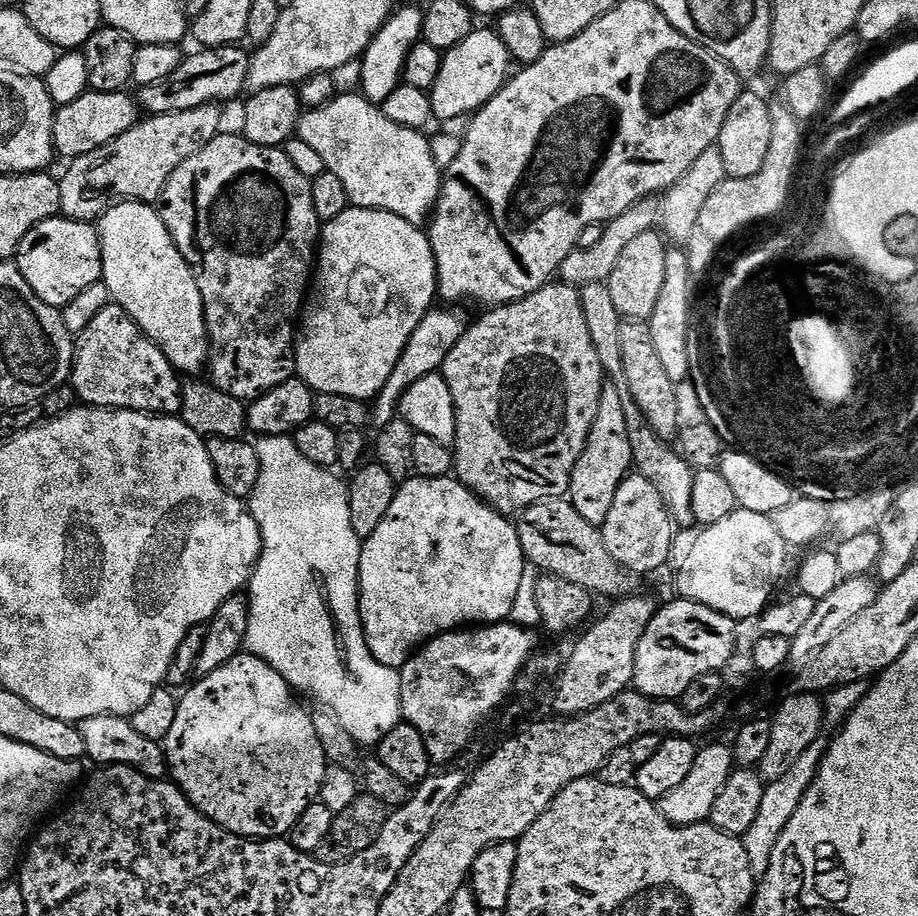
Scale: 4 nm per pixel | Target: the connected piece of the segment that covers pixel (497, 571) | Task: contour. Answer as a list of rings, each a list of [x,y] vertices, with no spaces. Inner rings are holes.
[[[413,475],[396,489],[394,502],[378,530],[360,545],[360,617],[370,654],[397,670],[435,636],[465,626],[507,621],[526,567],[516,524],[451,475],[427,480]]]

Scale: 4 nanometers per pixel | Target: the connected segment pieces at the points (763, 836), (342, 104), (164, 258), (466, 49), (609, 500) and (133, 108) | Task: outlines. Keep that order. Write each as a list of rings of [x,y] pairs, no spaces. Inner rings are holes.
[[[827,739],[815,740],[809,748],[802,750],[802,758],[798,758],[798,762],[794,762],[794,766],[790,766],[790,770],[786,770],[782,778],[771,781],[765,787],[762,806],[758,806],[758,818],[754,818],[750,830],[746,830],[742,838],[746,846],[746,858],[750,858],[750,870],[753,876],[759,878],[766,874],[770,866],[770,858],[774,854],[774,846],[778,846],[778,838],[782,838],[782,830],[786,830],[790,818],[794,818],[794,810],[798,810],[798,802],[802,802],[810,782],[816,777],[822,758],[828,751],[828,745]]]
[[[340,94],[325,108],[305,111],[298,129],[298,139],[311,146],[324,161],[327,171],[334,173],[342,186],[346,186],[351,207],[398,214],[398,218],[406,218],[406,222],[417,226],[423,225],[433,215],[436,203],[440,201],[442,183],[442,169],[432,153],[432,141],[424,135],[423,131],[415,132],[406,126],[398,126],[398,122],[390,122],[383,107],[373,104],[363,94]]]
[[[135,202],[116,204],[100,217],[98,231],[100,234],[100,245],[102,246],[102,266],[104,267],[102,282],[110,290],[114,303],[122,310],[126,310],[129,318],[158,345],[162,350],[162,354],[166,354],[168,361],[176,367],[177,373],[200,372],[203,368],[205,371],[206,365],[210,360],[210,341],[208,339],[208,323],[206,322],[206,314],[204,313],[204,303],[202,302],[202,290],[198,290],[198,282],[194,278],[192,267],[188,265],[186,258],[178,250],[178,246],[174,242],[170,230],[166,230],[166,222],[162,222],[159,211],[151,204],[138,204]]]
[[[477,27],[459,46],[444,53],[442,70],[438,70],[438,82],[431,90],[432,115],[437,121],[471,117],[486,107],[510,79],[510,57],[499,31]]]
[[[605,383],[598,414],[594,418],[594,426],[588,435],[586,446],[574,466],[572,481],[567,495],[570,497],[574,510],[586,518],[586,522],[602,526],[610,515],[610,505],[614,503],[614,494],[618,494],[618,486],[633,471],[632,451],[630,450],[630,430],[626,426],[625,397],[620,396],[621,389],[617,385]]]
[[[86,91],[77,100],[69,104],[57,107],[52,118],[52,147],[55,155],[65,156],[65,161],[71,162],[80,156],[90,154],[102,146],[112,144],[114,138],[126,134],[142,120],[142,109],[135,99],[128,97],[127,91],[122,92],[94,92]]]

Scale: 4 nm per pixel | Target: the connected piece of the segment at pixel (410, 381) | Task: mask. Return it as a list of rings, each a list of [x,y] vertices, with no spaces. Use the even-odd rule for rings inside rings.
[[[436,306],[428,312],[422,322],[418,322],[418,330],[410,334],[410,342],[406,344],[406,350],[402,352],[402,358],[398,366],[394,366],[394,374],[382,386],[380,393],[374,397],[374,403],[370,408],[370,420],[377,429],[386,427],[392,420],[397,419],[400,399],[418,382],[418,378],[426,378],[430,374],[440,372],[443,369],[446,358],[450,358],[450,350],[458,346],[466,327],[466,319],[460,312],[451,312],[451,307]],[[444,307],[444,308],[440,308]]]

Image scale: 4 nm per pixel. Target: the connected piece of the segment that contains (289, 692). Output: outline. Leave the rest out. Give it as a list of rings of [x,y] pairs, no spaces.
[[[247,654],[230,658],[230,662],[226,662],[226,666],[218,666],[218,670],[214,670],[214,674],[199,677],[188,690],[189,692],[185,696],[179,697],[180,705],[178,706],[178,714],[174,717],[174,727],[170,729],[168,737],[162,741],[164,754],[168,758],[168,770],[176,787],[184,791],[184,796],[202,815],[210,818],[215,824],[222,825],[235,836],[287,837],[291,833],[292,827],[298,822],[298,818],[302,818],[304,811],[319,797],[322,778],[329,766],[327,758],[324,757],[322,742],[318,742],[318,734],[314,734],[312,712],[309,709],[304,709],[296,701],[298,699],[297,693],[284,681],[282,674],[278,674],[278,670],[270,667],[265,660]]]

